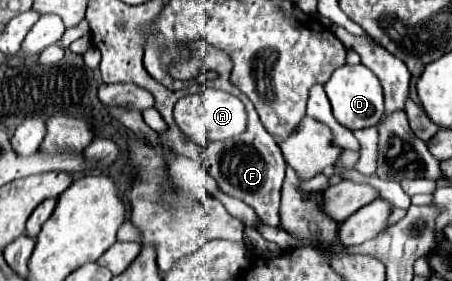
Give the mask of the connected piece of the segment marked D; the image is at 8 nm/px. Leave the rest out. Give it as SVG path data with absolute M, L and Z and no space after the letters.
M344 65L332 73L330 81L324 87L326 87L326 95L332 103L334 117L344 127L356 131L356 129L364 129L364 127L372 127L372 125L380 123L380 119L384 115L384 91L380 87L380 81L368 67Z

